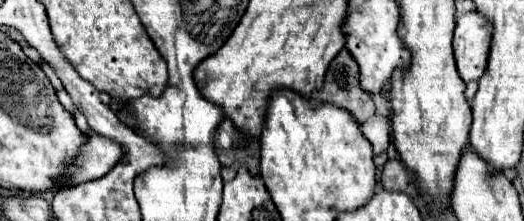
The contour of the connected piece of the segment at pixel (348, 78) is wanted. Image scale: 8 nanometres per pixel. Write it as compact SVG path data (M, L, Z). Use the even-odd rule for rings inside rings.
M342 49L330 63L324 89L312 95L312 103L314 107L320 103L332 103L346 109L358 125L374 115L374 103L360 87L360 69L354 57L350 57L348 49Z

